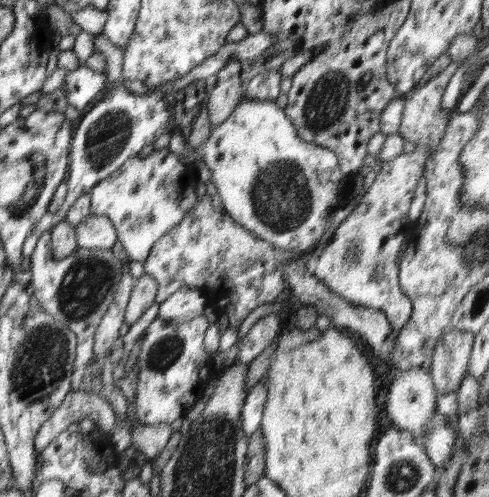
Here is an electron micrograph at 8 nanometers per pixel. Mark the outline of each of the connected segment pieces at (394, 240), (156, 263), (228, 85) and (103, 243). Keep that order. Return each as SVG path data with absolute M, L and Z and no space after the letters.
M416 144L414 152L401 153L382 165L359 204L340 224L316 260L313 273L344 300L384 311L395 332L408 322L413 307L399 283L398 254L405 234L413 226L408 216L409 206L430 155L428 145Z
M208 193L198 197L197 203L194 203L191 209L192 212L188 212L176 228L172 228L158 240L144 261L145 274L150 275L158 283L155 302L164 302L184 286L203 290L209 304L216 308L217 313L224 313L228 317L229 326L239 326L255 308L272 303L274 298L286 290L288 283L283 277L285 266L282 264L285 264L285 260L289 258L302 259L301 255L296 251L275 247L245 230L240 224L233 222L224 211L216 210Z
M229 58L225 67L216 73L216 86L204 106L208 106L208 119L212 126L224 123L224 120L240 106L240 99L244 98L240 79L244 63L235 58Z
M92 215L86 217L75 228L79 248L111 249L117 241L117 233L112 222L106 216Z

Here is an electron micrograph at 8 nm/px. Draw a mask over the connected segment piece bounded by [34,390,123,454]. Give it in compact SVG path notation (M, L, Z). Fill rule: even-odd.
M72 390L66 394L64 402L56 408L52 418L42 424L36 436L36 452L40 454L63 430L82 419L91 416L96 424L100 425L105 431L113 432L116 422L123 417L116 417L116 410L112 405L98 393L91 393L81 390Z

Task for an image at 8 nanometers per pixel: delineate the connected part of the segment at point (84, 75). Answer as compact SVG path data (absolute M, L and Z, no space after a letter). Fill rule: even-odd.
M83 66L80 71L66 74L61 89L66 92L68 105L82 111L92 105L94 99L102 97L106 82L108 78L105 73Z

